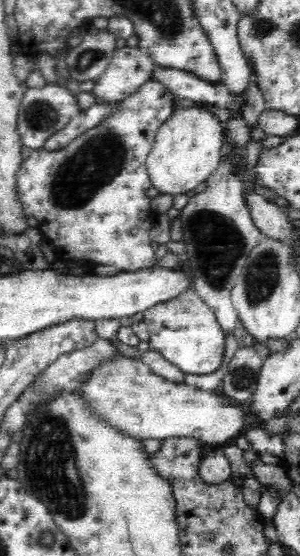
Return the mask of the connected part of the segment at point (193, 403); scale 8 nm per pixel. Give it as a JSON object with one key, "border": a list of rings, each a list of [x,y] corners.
{"border":[[[116,354],[113,358],[97,365],[89,376],[79,385],[84,390],[88,402],[96,412],[106,416],[112,426],[122,432],[137,436],[138,439],[192,438],[200,443],[218,443],[220,447],[228,445],[230,439],[238,437],[238,431],[244,427],[244,411],[237,400],[218,397],[202,388],[188,387],[185,383],[172,383],[156,375],[142,360]]]}

